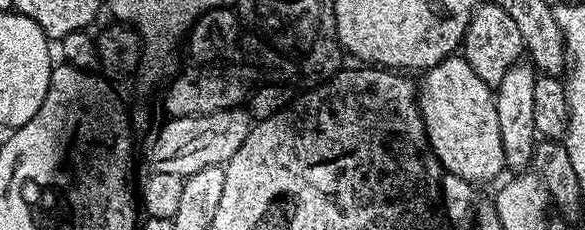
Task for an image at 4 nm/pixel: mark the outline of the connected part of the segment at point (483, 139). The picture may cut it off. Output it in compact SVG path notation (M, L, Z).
M451 54L436 66L425 69L426 76L417 89L418 106L427 124L427 136L441 167L471 182L494 180L508 165L504 156L504 138L500 136L500 117L496 114L495 89L485 84L476 70L461 55Z

